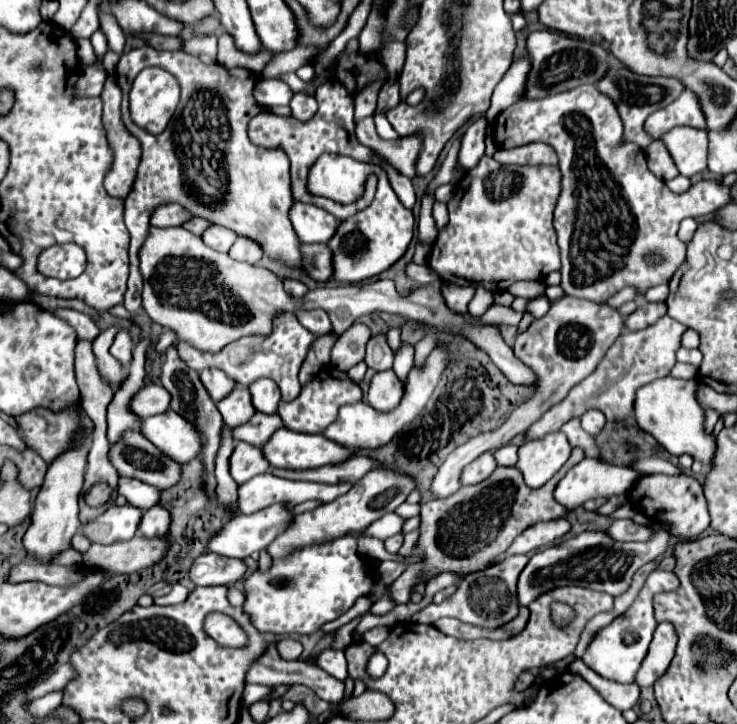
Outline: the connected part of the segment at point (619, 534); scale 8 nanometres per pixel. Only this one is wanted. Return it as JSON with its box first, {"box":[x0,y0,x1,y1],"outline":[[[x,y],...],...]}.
{"box":[604,520,652,542],"outline":[[[616,520],[604,530],[612,540],[630,542],[630,540],[648,540],[652,532],[646,526],[640,526],[632,520]]]}

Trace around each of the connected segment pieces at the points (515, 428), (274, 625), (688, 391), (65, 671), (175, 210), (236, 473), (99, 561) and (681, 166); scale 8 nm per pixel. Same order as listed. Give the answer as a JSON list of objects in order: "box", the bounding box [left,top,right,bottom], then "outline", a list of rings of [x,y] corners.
[{"box":[432,296,624,498],"outline":[[[562,296],[562,298],[554,300],[548,314],[544,318],[534,320],[528,326],[528,330],[516,338],[516,344],[514,344],[514,354],[526,366],[530,366],[538,376],[536,394],[530,400],[526,400],[524,404],[520,404],[498,430],[484,432],[484,434],[470,438],[466,444],[458,446],[446,458],[446,462],[440,466],[440,470],[432,482],[432,492],[436,494],[436,498],[446,498],[446,496],[454,494],[460,488],[460,474],[462,474],[464,466],[474,462],[480,454],[494,452],[494,450],[502,448],[504,444],[508,444],[514,436],[526,432],[552,404],[558,404],[570,392],[572,386],[576,386],[590,372],[594,372],[594,368],[600,364],[606,350],[622,334],[622,330],[624,330],[624,318],[618,314],[618,310],[614,310],[610,306],[596,304],[590,300],[572,298],[572,296]]]},{"box":[244,536,372,634],"outline":[[[342,536],[332,542],[304,546],[284,558],[272,560],[272,566],[266,572],[252,572],[244,578],[244,612],[250,616],[250,622],[258,632],[264,634],[314,634],[322,624],[342,616],[360,596],[368,596],[372,590],[372,576],[368,564],[356,552],[356,538]]]},{"box":[634,376,716,466],"outline":[[[672,376],[654,380],[636,392],[634,414],[638,426],[652,434],[670,454],[682,456],[690,454],[694,460],[700,460],[704,466],[710,466],[716,452],[714,432],[706,432],[704,426],[704,408],[698,404],[698,380],[676,380]]]},{"box":[26,664,76,700],"outline":[[[64,664],[60,666],[48,680],[36,684],[28,694],[26,694],[26,700],[34,700],[34,698],[40,698],[48,692],[54,692],[54,690],[62,690],[70,680],[74,680],[76,672],[74,672],[74,666],[72,664]]]},{"box":[150,204,190,228],"outline":[[[162,204],[150,216],[150,224],[156,228],[180,226],[186,220],[190,220],[190,214],[184,208],[180,208],[178,204]]]},{"box":[230,442,270,484],"outline":[[[236,442],[236,448],[230,456],[230,474],[236,484],[244,484],[246,480],[264,474],[270,468],[266,458],[262,456],[260,446],[250,446],[246,442]]]},{"box":[84,536,166,574],"outline":[[[134,536],[128,542],[116,542],[110,546],[92,544],[84,554],[84,564],[92,568],[102,568],[112,574],[140,572],[154,566],[166,552],[166,536],[144,538]]]},{"box":[662,126,708,176],"outline":[[[678,126],[662,136],[668,152],[672,154],[680,174],[694,176],[706,170],[706,154],[708,154],[708,138],[704,130]]]}]

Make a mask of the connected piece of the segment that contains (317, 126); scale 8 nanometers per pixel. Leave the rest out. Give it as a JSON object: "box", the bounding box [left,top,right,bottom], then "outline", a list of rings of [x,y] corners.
{"box":[248,82,382,220],"outline":[[[326,82],[318,88],[316,92],[316,100],[318,100],[318,112],[314,114],[314,118],[310,118],[310,122],[300,122],[300,120],[292,120],[292,116],[276,116],[270,112],[258,114],[250,120],[248,124],[248,136],[250,142],[262,148],[282,148],[288,158],[290,158],[290,166],[292,166],[292,196],[298,202],[306,202],[306,204],[314,204],[320,206],[324,210],[328,210],[330,214],[334,214],[340,220],[346,220],[346,216],[354,216],[354,212],[360,212],[362,208],[368,208],[370,202],[374,200],[374,192],[376,192],[376,174],[370,176],[370,182],[366,184],[366,194],[348,206],[342,206],[338,202],[332,202],[328,198],[320,198],[320,196],[310,196],[306,192],[306,176],[308,176],[308,168],[314,164],[314,160],[324,154],[324,152],[332,152],[332,154],[346,154],[354,160],[360,162],[368,162],[368,164],[376,164],[382,166],[382,158],[380,154],[372,152],[372,148],[366,148],[364,144],[358,144],[356,136],[354,136],[354,98],[348,94],[348,90],[340,84],[340,82]]]}

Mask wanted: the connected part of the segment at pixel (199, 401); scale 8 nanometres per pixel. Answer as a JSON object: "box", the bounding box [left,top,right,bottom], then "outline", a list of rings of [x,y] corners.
{"box":[160,346,224,496],"outline":[[[170,346],[166,350],[166,360],[162,362],[162,372],[160,372],[160,384],[170,392],[172,400],[170,400],[170,408],[174,412],[178,412],[182,418],[190,420],[190,424],[194,424],[198,428],[198,432],[202,434],[202,452],[198,454],[198,458],[202,460],[204,468],[206,468],[206,492],[210,492],[210,496],[214,496],[214,490],[216,490],[216,476],[214,476],[214,458],[216,458],[216,452],[222,444],[222,428],[224,428],[224,422],[222,422],[222,416],[216,408],[216,404],[210,400],[206,388],[202,386],[200,378],[198,378],[198,372],[188,368],[174,346]]]}

